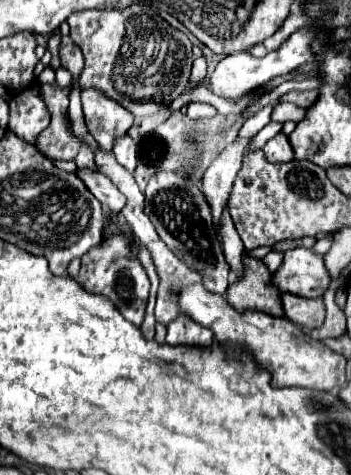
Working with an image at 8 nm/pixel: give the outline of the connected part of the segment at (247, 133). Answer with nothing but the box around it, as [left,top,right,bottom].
[239,100,279,138]

